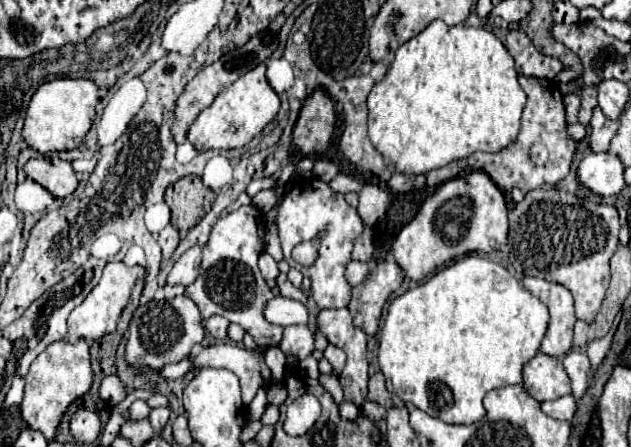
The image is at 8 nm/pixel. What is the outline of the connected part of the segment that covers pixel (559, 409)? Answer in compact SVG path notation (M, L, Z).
M565 395L565 397L561 397L561 399L541 403L541 409L543 409L549 417L553 417L553 419L571 421L571 419L573 419L573 413L575 413L575 399L573 399L571 395Z

